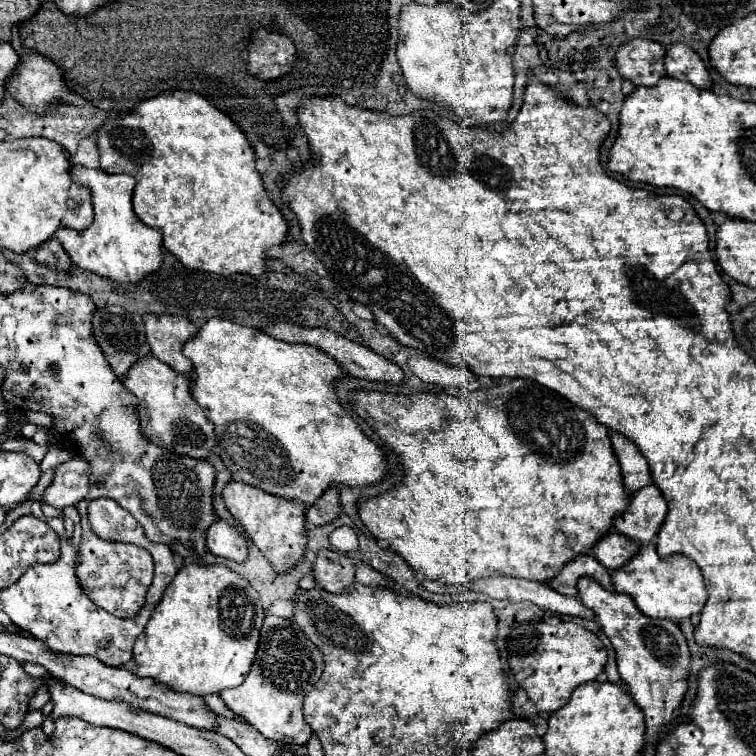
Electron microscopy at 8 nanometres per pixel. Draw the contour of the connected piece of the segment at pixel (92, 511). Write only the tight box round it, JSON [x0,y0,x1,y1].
[88,498,134,543]

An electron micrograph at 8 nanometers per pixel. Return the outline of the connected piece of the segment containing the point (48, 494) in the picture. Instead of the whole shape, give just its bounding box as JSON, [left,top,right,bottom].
[42,456,90,508]

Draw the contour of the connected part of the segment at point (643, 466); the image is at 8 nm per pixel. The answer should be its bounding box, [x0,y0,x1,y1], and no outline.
[610,432,652,492]

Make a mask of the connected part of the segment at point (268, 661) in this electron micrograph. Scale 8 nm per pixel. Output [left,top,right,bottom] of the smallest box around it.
[220,616,322,746]

